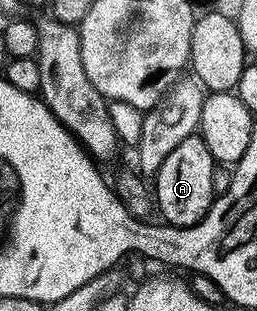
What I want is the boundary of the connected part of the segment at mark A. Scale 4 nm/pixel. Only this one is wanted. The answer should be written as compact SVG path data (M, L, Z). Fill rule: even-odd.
M199 133L186 137L171 150L154 178L155 206L159 214L164 214L163 222L167 226L192 227L202 221L204 214L212 207L215 168L210 149L206 149L206 141Z

